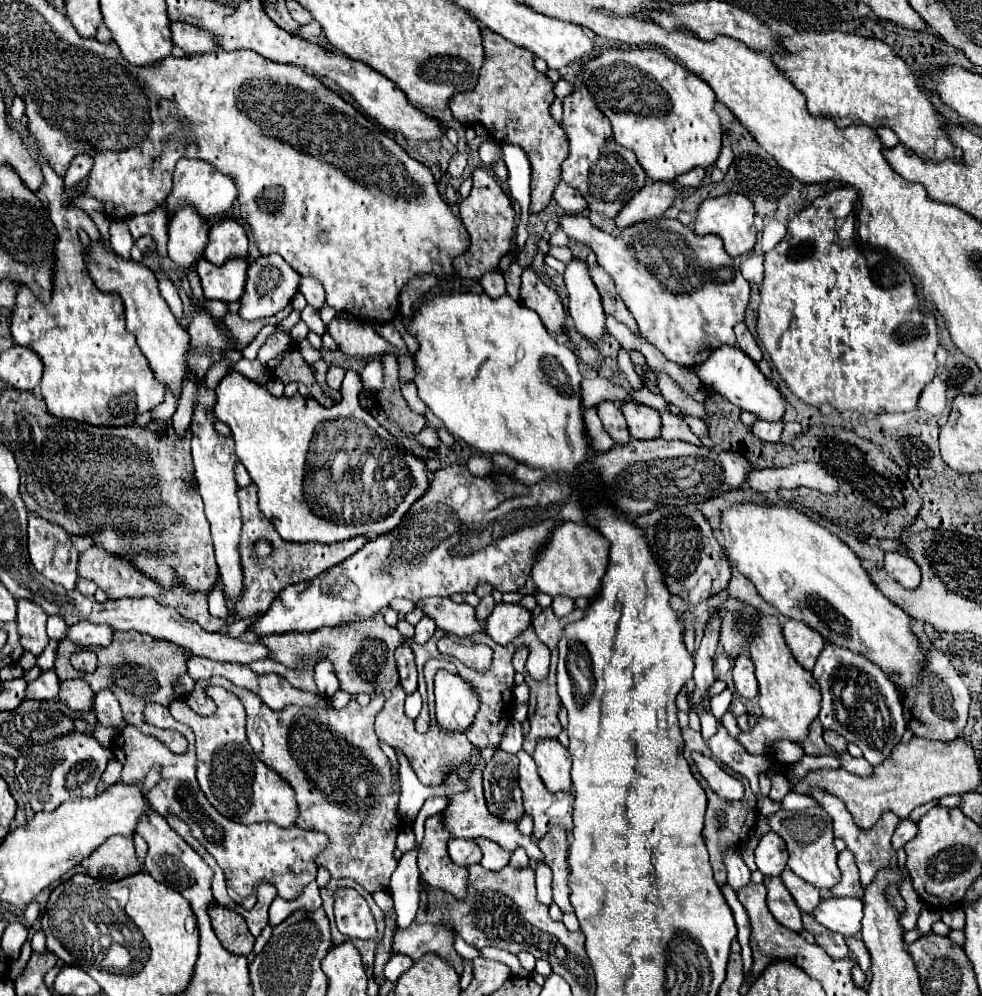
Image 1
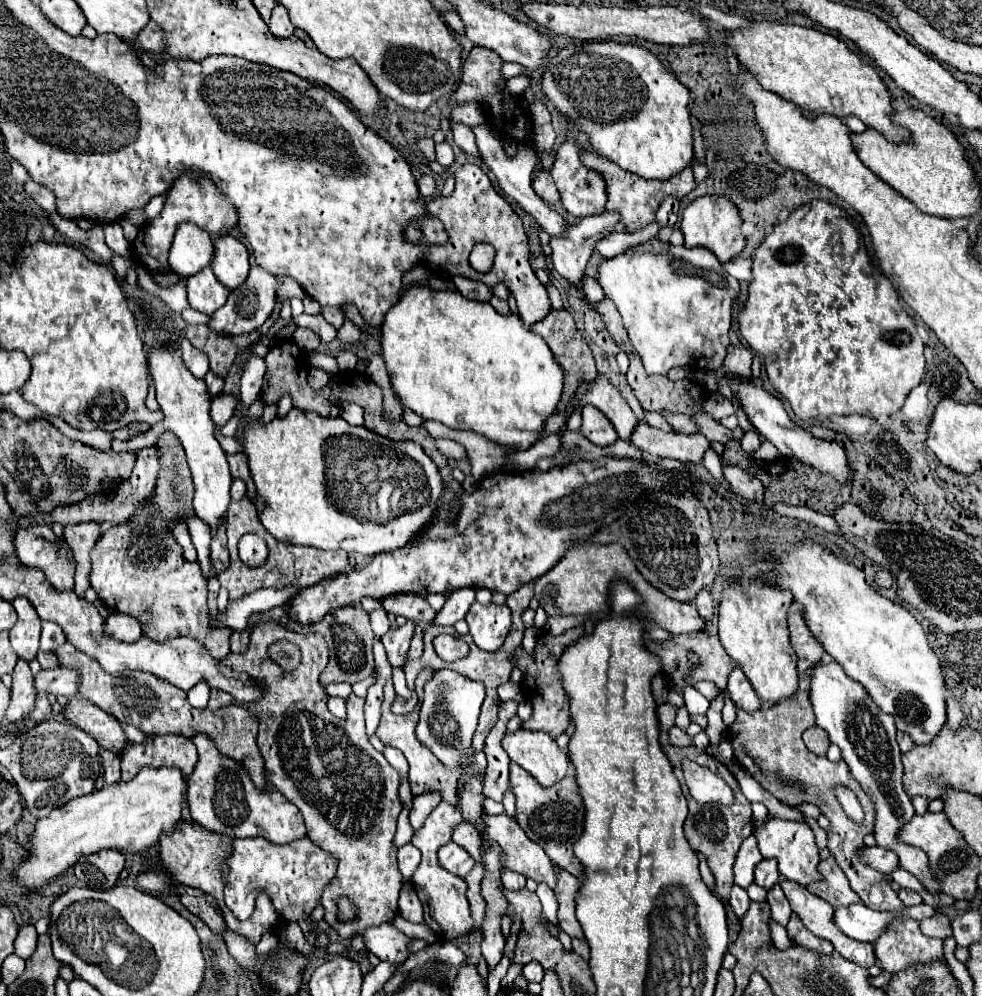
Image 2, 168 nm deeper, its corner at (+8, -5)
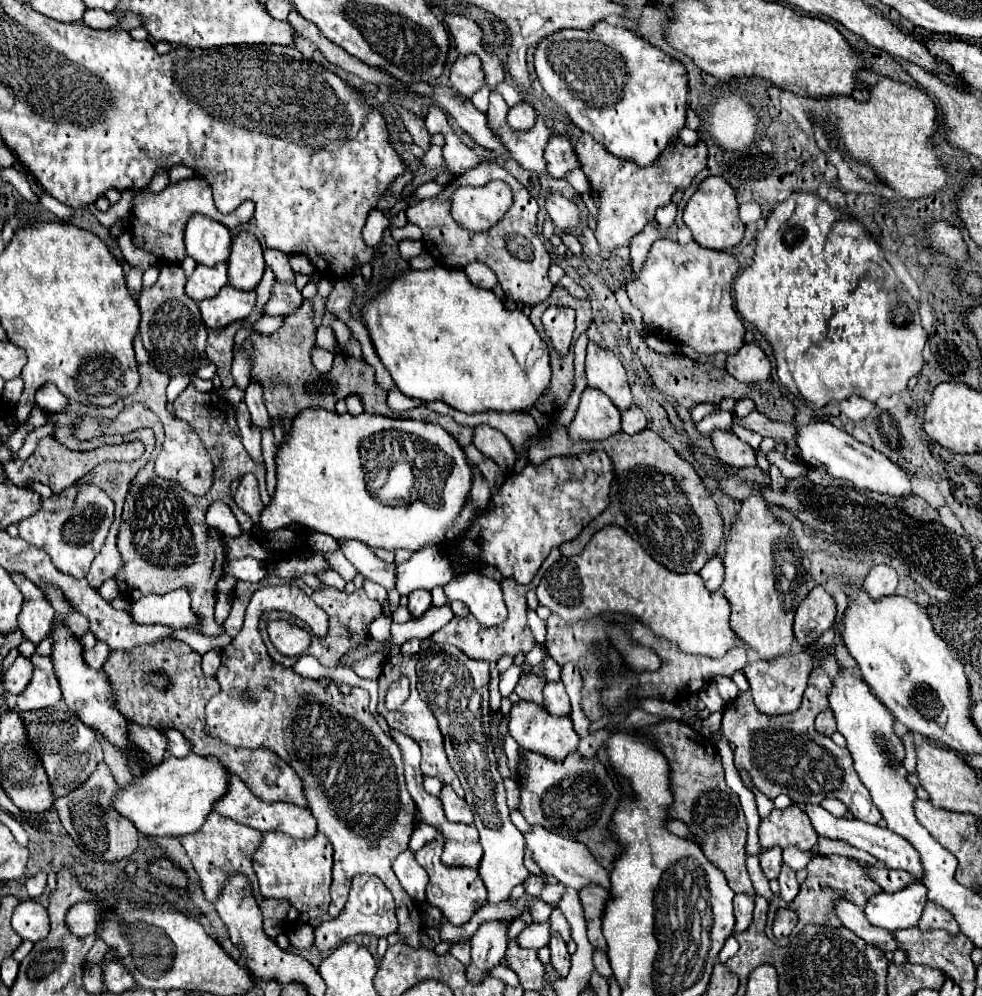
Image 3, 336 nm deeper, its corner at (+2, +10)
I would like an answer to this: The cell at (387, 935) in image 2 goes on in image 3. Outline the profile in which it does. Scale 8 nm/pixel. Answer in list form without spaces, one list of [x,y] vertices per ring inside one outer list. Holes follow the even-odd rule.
[[[358,874],[352,880],[352,888],[350,888],[350,900],[344,908],[344,912],[338,918],[332,918],[328,922],[322,922],[316,932],[314,932],[314,944],[318,946],[318,950],[330,950],[336,948],[338,944],[342,944],[346,938],[356,936],[356,934],[370,934],[370,936],[390,936],[394,934],[398,928],[396,916],[394,916],[394,898],[388,892],[388,888],[382,884],[380,878],[372,876],[372,874]]]

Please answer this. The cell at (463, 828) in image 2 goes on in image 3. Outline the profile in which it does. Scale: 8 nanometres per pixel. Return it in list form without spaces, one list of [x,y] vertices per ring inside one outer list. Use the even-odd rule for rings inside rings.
[[[444,786],[440,792],[440,800],[444,804],[446,818],[450,822],[462,822],[462,824],[474,824],[474,816],[466,804],[464,798],[460,798],[452,788]]]

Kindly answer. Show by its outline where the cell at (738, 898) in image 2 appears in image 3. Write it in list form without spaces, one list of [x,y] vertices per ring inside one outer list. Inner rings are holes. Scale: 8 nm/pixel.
[[[736,894],[734,896],[734,914],[736,914],[736,930],[746,930],[748,922],[752,922],[754,896]]]

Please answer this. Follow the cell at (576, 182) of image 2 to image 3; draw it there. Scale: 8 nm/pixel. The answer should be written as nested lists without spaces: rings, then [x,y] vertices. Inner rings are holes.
[[[550,136],[548,148],[544,150],[544,158],[548,162],[548,174],[552,178],[566,178],[568,172],[582,168],[576,150],[566,136]]]

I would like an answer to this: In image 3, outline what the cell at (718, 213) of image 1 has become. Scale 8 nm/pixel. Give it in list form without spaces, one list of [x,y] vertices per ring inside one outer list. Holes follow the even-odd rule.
[[[712,176],[706,178],[698,190],[692,194],[684,208],[684,222],[692,230],[694,240],[702,248],[712,248],[712,250],[730,250],[734,248],[742,236],[744,236],[744,224],[738,216],[738,202],[736,202],[736,192],[732,186],[722,178],[722,176]]]

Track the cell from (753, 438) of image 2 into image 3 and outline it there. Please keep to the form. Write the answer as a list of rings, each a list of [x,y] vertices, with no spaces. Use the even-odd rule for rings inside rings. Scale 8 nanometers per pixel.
[[[732,426],[732,430],[734,430],[734,434],[736,434],[740,440],[744,440],[746,444],[750,444],[752,448],[758,448],[758,446],[760,446],[760,440],[762,440],[760,434],[756,434],[756,432],[752,432],[752,430],[746,430],[746,428],[742,428],[742,426]]]

